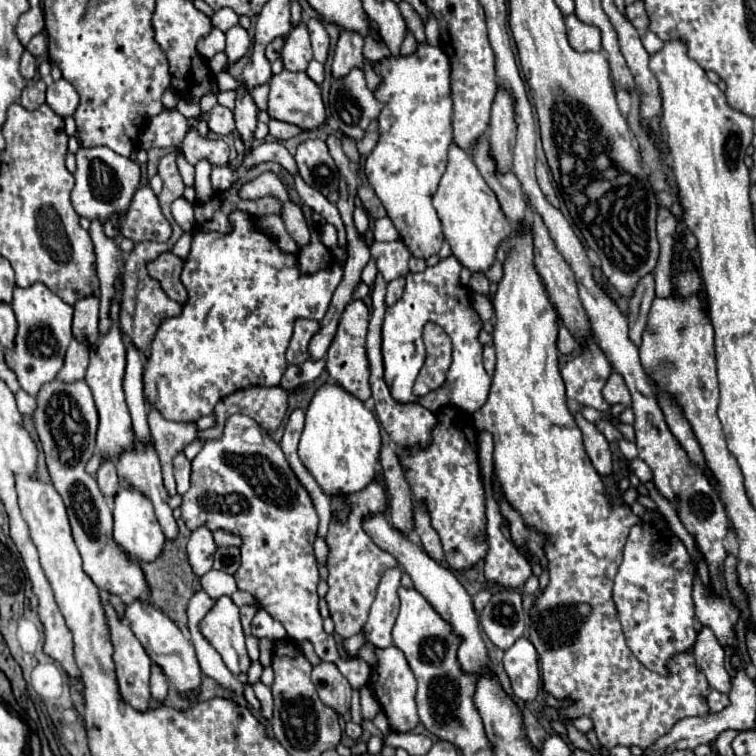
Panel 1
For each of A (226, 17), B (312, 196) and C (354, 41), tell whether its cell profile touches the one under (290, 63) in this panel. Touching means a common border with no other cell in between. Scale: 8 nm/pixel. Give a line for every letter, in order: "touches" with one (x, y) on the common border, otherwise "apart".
A: apart
B: apart
C: apart

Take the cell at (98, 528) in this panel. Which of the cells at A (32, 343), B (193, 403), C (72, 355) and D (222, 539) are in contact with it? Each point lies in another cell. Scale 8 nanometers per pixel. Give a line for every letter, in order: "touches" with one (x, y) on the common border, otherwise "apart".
A: touches (43, 384)
B: apart
C: touches (69, 382)
D: apart

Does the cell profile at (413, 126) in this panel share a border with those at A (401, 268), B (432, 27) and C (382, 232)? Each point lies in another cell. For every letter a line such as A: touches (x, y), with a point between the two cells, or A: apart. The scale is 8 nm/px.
A: touches (406, 246)
B: touches (431, 45)
C: touches (394, 226)

